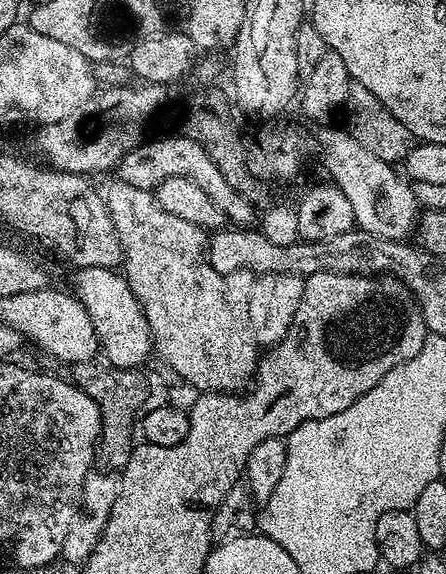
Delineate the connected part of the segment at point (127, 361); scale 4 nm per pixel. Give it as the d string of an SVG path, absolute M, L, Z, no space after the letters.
M85 267L76 272L73 292L76 299L89 311L93 331L97 331L99 347L104 358L117 368L139 369L147 356L152 356L151 332L148 320L133 295L126 277L105 267Z

